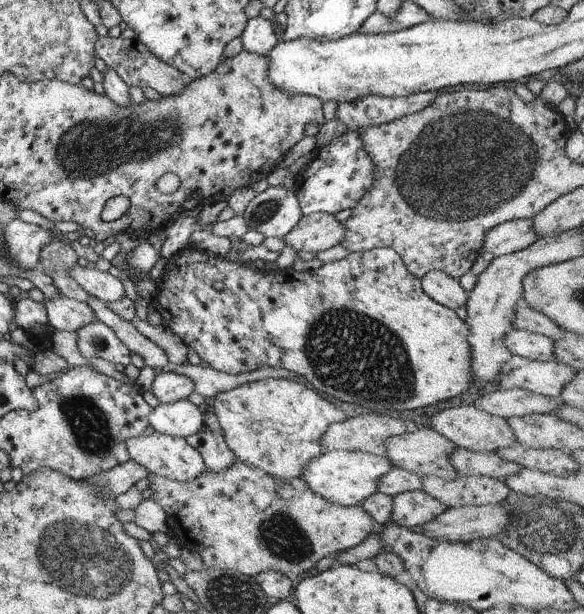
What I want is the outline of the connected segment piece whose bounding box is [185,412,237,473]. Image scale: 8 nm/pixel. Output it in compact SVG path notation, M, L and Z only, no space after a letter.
M214 412L206 414L202 428L185 439L202 455L203 462L213 473L224 472L237 461L236 455L228 448L225 434Z

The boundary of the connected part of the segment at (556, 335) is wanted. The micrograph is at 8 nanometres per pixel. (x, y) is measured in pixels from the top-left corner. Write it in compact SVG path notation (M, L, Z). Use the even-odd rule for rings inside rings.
M524 302L518 305L514 319L514 328L545 334L554 342L562 340L566 333L556 323L553 323L550 318L526 306Z

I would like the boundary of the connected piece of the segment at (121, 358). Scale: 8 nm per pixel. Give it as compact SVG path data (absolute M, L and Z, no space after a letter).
M102 321L94 322L77 330L77 346L86 358L104 358L112 366L130 364L130 351L119 336Z

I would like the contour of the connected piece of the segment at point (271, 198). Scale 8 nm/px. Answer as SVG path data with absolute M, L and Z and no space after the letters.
M271 186L265 192L257 193L243 213L249 230L258 231L265 238L285 237L299 223L302 215L294 191Z

